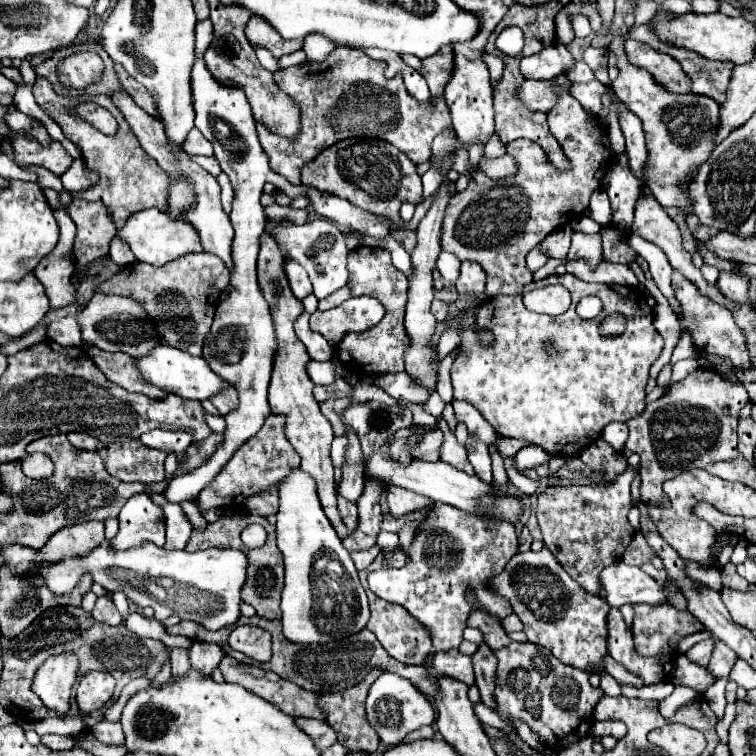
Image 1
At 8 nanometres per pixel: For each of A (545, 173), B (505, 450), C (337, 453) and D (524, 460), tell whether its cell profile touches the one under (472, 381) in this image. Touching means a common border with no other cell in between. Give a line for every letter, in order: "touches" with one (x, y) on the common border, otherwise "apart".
A: touches (511, 294)
B: touches (514, 438)
C: apart
D: touches (541, 448)

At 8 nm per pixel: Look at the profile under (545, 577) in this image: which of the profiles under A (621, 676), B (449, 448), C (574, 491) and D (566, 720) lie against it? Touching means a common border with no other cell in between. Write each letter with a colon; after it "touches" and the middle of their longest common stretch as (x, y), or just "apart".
A: touches (601, 661)
B: apart
C: touches (570, 574)
D: touches (557, 657)

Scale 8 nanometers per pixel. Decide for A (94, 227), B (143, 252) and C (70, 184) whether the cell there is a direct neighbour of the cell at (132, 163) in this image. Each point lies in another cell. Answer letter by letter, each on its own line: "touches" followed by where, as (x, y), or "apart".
A: touches (102, 205)
B: touches (141, 210)
C: touches (92, 173)

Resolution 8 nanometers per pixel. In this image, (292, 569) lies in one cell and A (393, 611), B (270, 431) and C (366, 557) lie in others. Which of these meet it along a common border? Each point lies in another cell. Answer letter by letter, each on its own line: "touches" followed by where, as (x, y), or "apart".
A: touches (369, 610)
B: touches (288, 473)
C: touches (353, 561)

